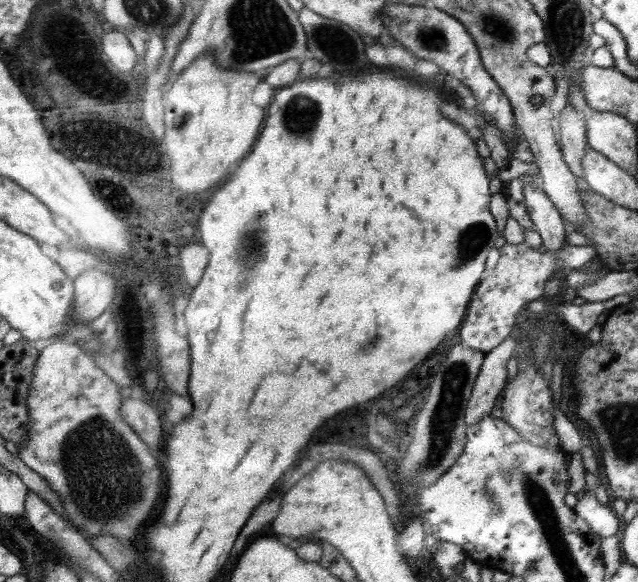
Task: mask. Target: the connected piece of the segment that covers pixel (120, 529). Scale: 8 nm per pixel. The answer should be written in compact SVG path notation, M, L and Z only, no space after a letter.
M57 337L41 344L26 399L30 428L26 441L22 441L18 448L21 461L36 471L57 492L66 511L65 515L69 517L73 527L86 531L90 536L109 534L119 537L125 543L133 543L137 539L139 527L149 523L151 515L155 513L155 505L161 499L159 487L165 479L159 460L120 416L125 393L101 371L93 357L78 345Z

